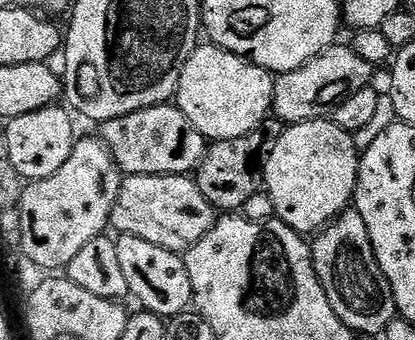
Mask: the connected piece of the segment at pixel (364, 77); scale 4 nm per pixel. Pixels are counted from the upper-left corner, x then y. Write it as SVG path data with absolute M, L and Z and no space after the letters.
M351 46L340 47L327 48L322 55L306 62L298 70L281 72L275 77L276 85L272 95L272 112L275 119L283 120L285 125L323 120L331 117L336 107L346 102L346 98L350 98L350 94L358 94L358 90L373 83L374 65L362 62L362 58L354 54Z

